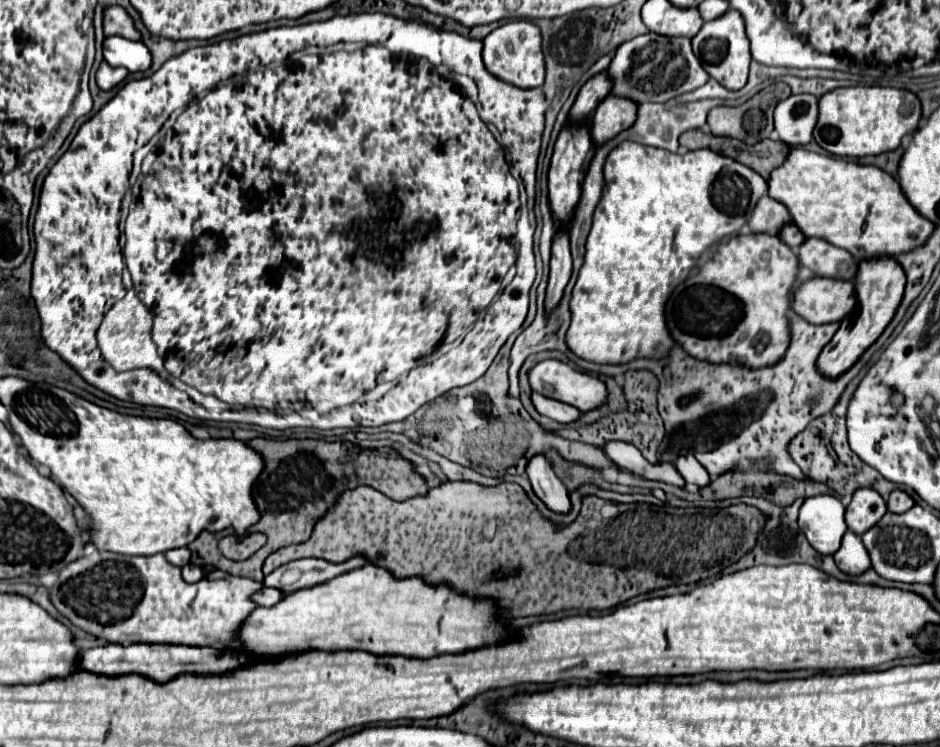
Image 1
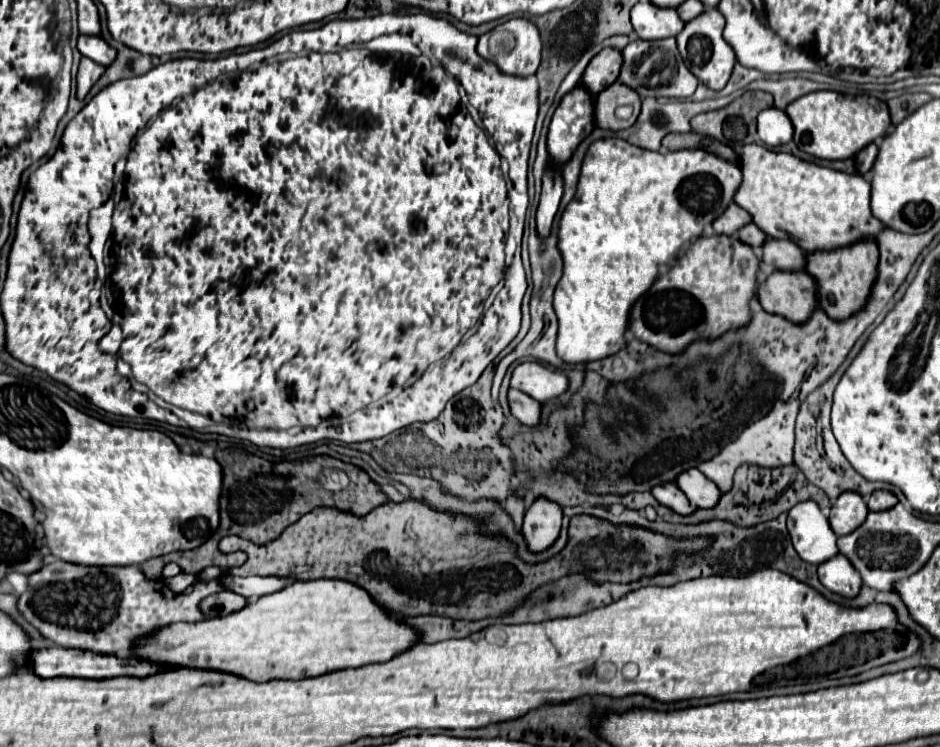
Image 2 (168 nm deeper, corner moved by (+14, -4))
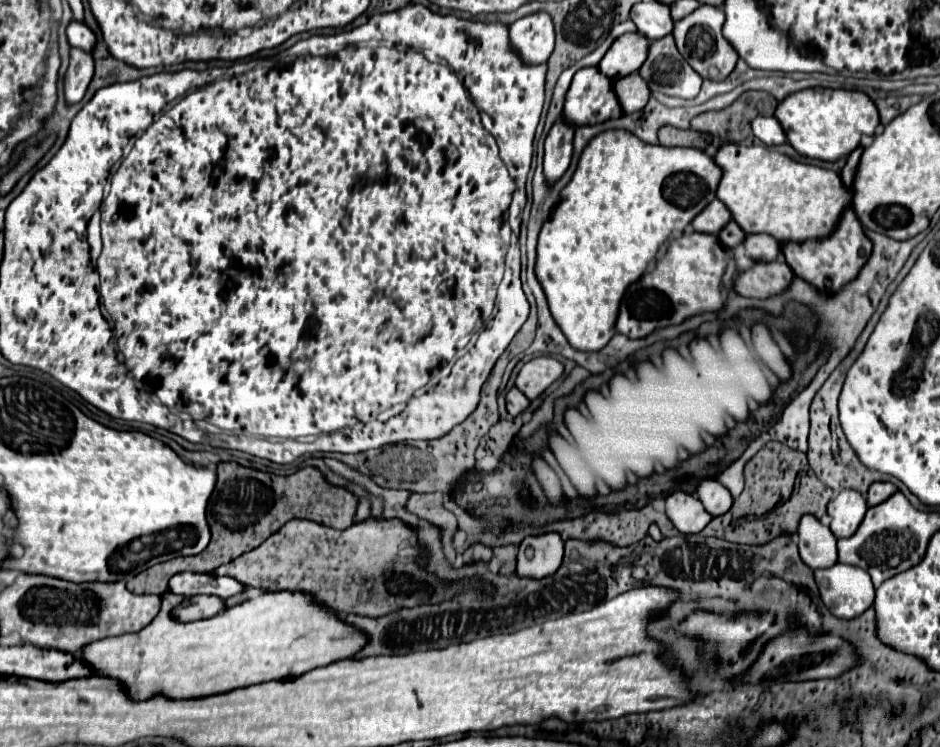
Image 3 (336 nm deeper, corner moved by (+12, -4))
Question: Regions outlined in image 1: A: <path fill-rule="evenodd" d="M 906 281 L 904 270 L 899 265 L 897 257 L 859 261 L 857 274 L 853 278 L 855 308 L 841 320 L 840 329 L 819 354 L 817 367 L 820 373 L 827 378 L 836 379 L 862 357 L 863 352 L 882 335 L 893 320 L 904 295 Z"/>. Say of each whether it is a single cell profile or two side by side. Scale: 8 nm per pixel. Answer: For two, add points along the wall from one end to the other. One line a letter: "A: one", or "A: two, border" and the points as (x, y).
A: one

